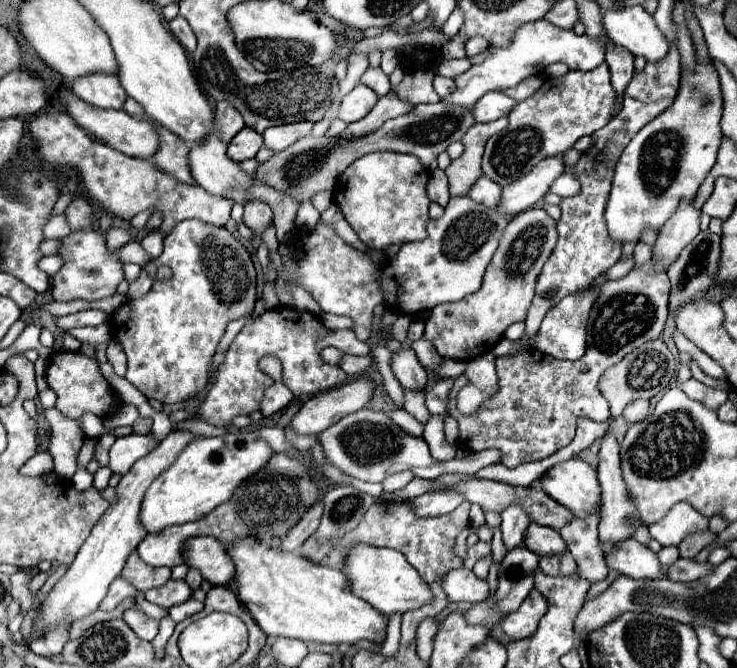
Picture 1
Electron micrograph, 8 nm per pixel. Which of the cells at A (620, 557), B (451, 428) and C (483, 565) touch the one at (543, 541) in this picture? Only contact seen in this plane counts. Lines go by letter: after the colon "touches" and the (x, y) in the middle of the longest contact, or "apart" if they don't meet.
A: apart
B: apart
C: apart

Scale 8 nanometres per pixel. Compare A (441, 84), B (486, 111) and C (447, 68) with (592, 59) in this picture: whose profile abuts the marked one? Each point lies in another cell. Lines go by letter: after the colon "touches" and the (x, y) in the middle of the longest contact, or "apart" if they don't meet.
A: touches (451, 91)
B: touches (485, 93)
C: touches (463, 71)

